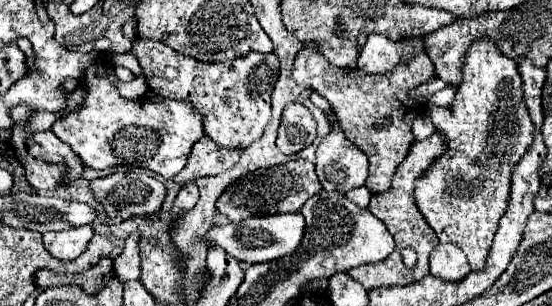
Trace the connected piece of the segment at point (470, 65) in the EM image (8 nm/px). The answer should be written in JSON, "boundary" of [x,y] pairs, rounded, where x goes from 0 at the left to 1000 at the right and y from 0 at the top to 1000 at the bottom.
{"boundary":[[[866,121],[844,167],[837,193],[837,271],[830,304],[812,350],[775,343],[775,376],[790,408],[790,428],[808,435],[815,448],[815,500],[793,520],[793,539],[768,565],[754,605],[757,683],[790,755],[801,794],[826,794],[848,840],[855,886],[873,886],[880,866],[880,840],[891,801],[891,781],[902,755],[902,722],[920,670],[924,637],[924,578],[931,565],[931,539],[942,526],[946,500],[960,480],[964,461],[964,395],[957,382],[953,337],[946,330],[942,245],[935,232],[935,199],[906,173],[906,160],[888,134],[888,121]]]}

